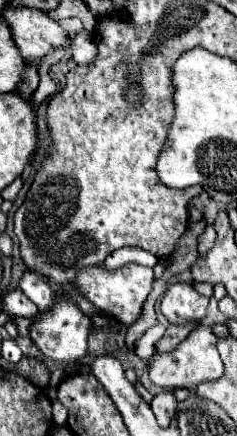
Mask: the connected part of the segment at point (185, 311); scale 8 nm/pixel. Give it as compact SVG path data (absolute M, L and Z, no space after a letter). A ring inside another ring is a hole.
M178 282L168 286L166 294L162 296L160 308L170 324L200 322L206 316L208 298L198 294L192 284Z

